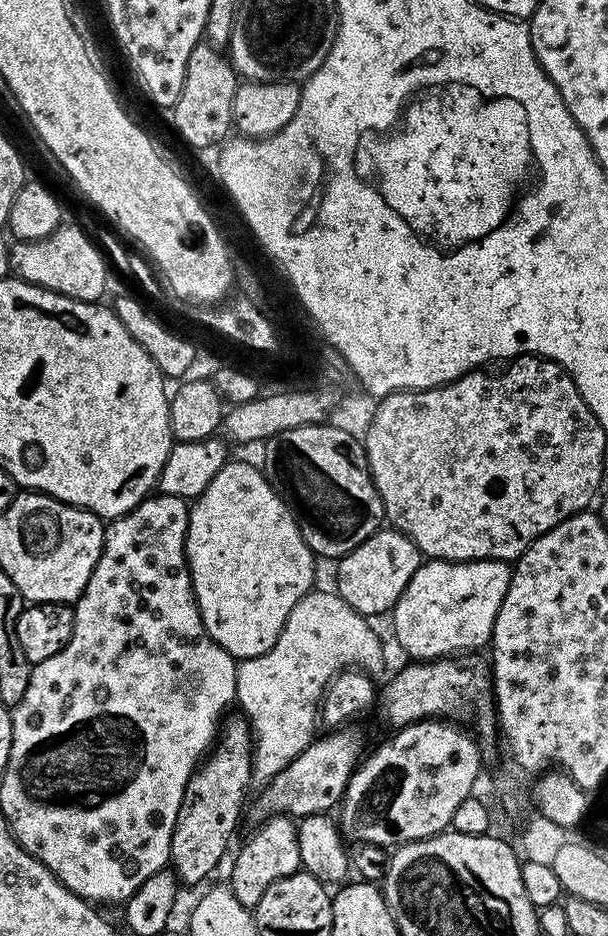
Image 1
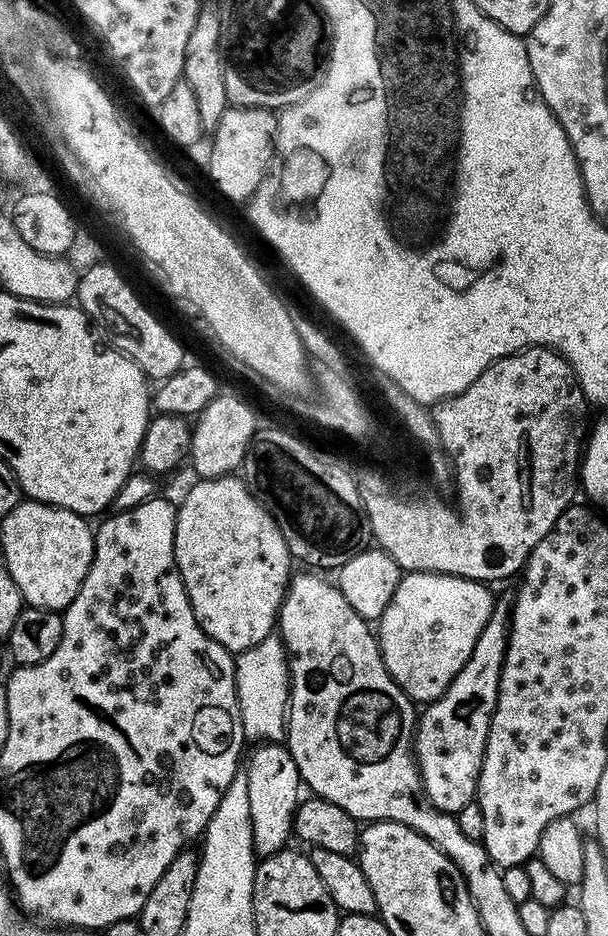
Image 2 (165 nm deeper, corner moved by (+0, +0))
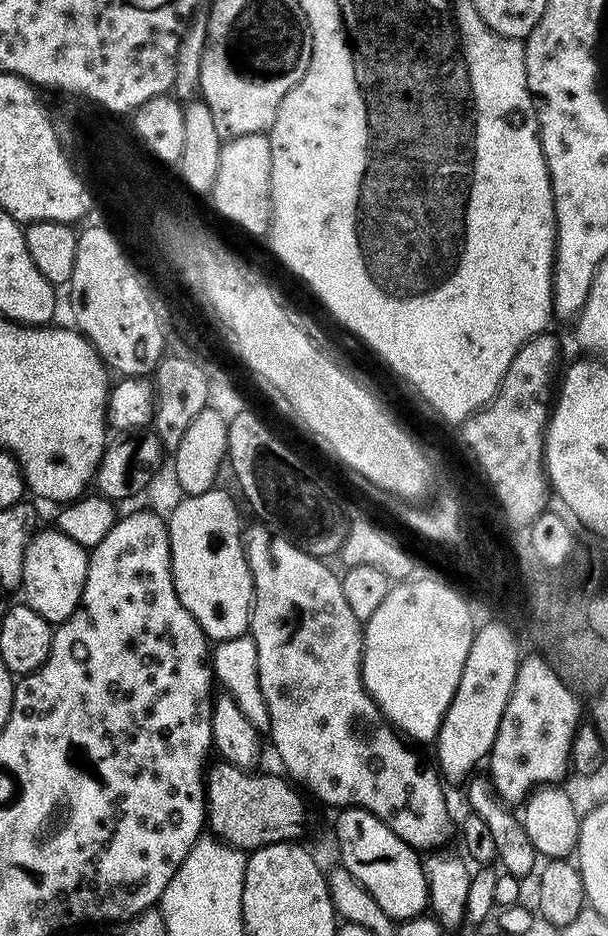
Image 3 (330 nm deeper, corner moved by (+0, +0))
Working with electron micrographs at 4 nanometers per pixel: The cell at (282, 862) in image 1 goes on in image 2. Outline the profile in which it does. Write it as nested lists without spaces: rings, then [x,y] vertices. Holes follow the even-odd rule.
[[[268,742],[257,748],[260,748],[257,752],[247,753],[242,780],[244,776],[244,792],[248,795],[245,796],[246,803],[250,806],[254,850],[257,857],[263,858],[285,851],[287,844],[284,843],[288,836],[290,840],[293,835],[292,819],[302,799],[302,781],[298,766],[283,743]]]

